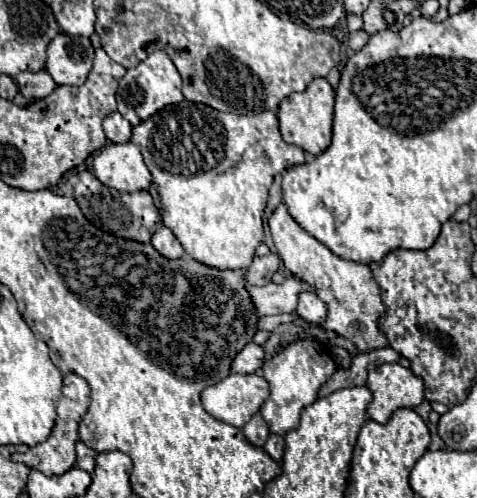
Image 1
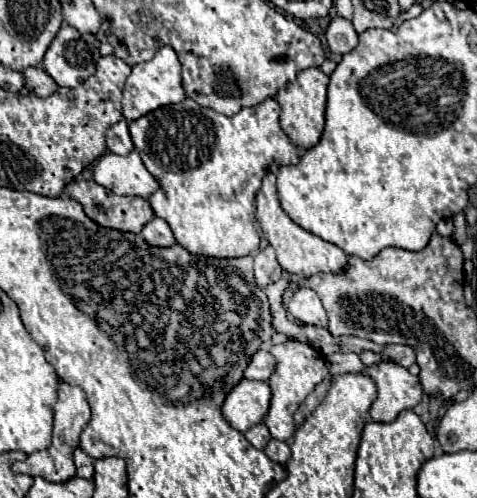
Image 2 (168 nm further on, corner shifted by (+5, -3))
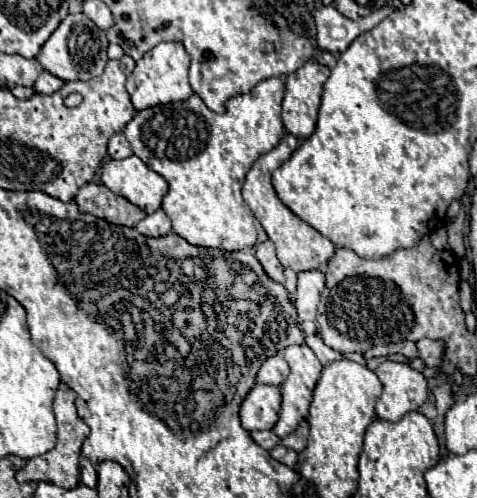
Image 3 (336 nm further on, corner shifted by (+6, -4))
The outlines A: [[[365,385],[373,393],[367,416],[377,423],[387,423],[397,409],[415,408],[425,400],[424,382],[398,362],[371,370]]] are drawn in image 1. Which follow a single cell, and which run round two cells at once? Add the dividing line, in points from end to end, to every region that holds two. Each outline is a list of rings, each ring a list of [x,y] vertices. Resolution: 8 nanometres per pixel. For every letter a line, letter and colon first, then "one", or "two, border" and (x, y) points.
A: one

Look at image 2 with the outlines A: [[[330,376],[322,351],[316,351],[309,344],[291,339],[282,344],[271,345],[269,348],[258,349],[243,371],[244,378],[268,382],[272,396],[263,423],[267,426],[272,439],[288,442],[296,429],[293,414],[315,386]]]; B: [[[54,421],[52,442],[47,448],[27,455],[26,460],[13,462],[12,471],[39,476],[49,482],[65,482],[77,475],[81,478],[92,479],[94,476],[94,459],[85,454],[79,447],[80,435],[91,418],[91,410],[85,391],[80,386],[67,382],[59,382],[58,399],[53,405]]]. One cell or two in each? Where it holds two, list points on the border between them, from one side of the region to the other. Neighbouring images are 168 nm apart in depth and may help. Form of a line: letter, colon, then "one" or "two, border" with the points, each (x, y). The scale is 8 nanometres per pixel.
A: two, border (267, 348), (275, 361), (274, 368), (267, 381)
B: two, border (78, 446), (73, 451), (76, 474)

